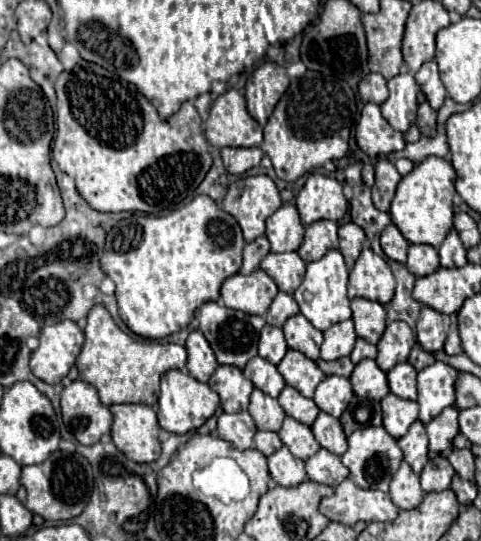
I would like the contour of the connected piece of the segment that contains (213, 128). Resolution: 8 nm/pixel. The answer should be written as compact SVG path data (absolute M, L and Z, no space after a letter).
M229 89L213 101L205 137L217 147L259 147L263 129L249 115L245 97L237 89Z

